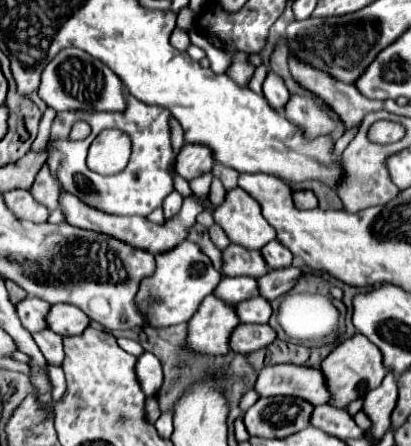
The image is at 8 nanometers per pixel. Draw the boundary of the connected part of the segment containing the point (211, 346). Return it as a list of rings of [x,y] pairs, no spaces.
[[[210,294],[188,322],[186,346],[194,354],[228,354],[228,338],[236,326],[238,316],[234,308]]]

